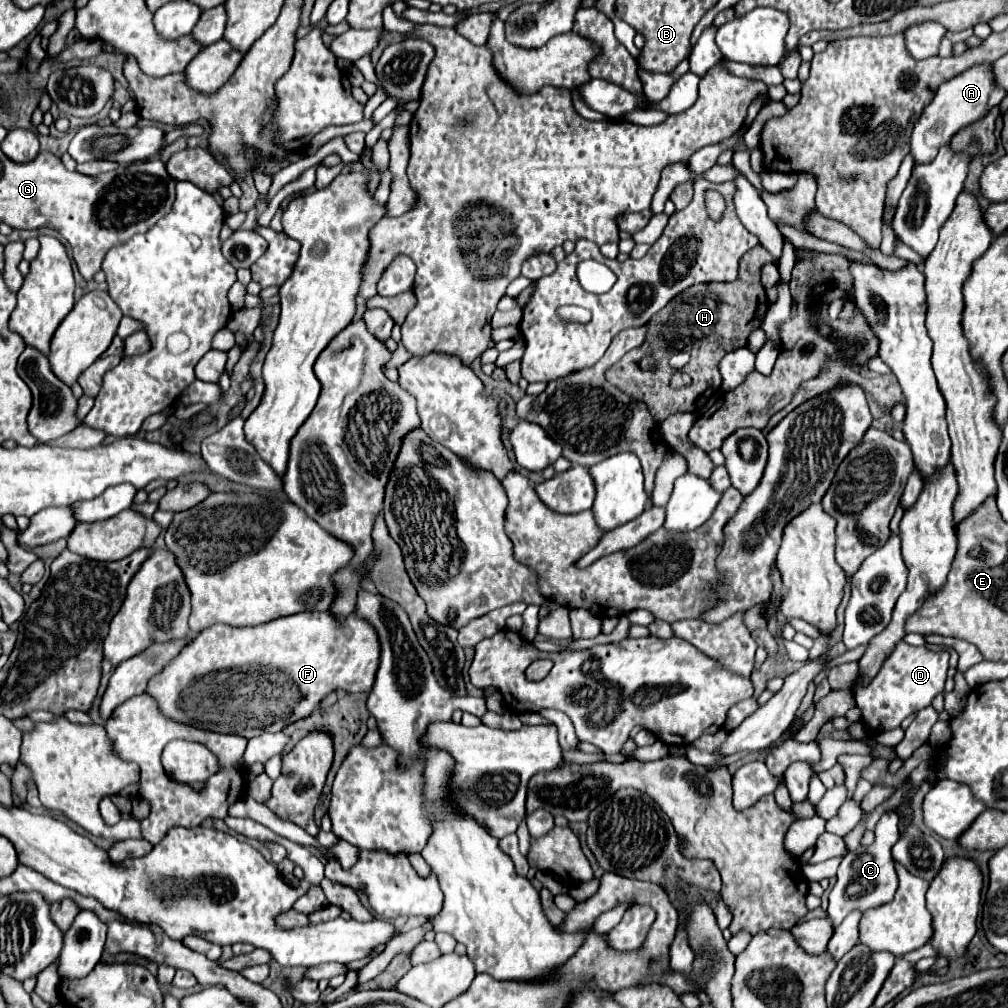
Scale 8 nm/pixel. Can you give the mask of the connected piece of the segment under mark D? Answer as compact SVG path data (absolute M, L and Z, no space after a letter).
M902 639L900 643L896 643L896 649L890 651L888 659L882 663L878 675L872 677L870 683L858 683L858 687L854 689L856 707L860 707L862 711L862 723L870 731L888 731L900 727L900 723L908 715L928 707L932 699L944 691L946 671L948 671L946 651L914 647Z

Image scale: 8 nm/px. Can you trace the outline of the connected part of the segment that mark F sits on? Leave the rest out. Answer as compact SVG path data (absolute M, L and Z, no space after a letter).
M308 611L248 629L212 625L200 631L194 641L182 647L176 659L148 681L146 693L156 699L160 713L172 721L250 739L266 731L282 731L284 717L286 725L308 717L330 691L342 689L346 693L368 693L378 669L378 655L380 643L374 627L354 613L350 613L344 623L338 623L328 611Z

